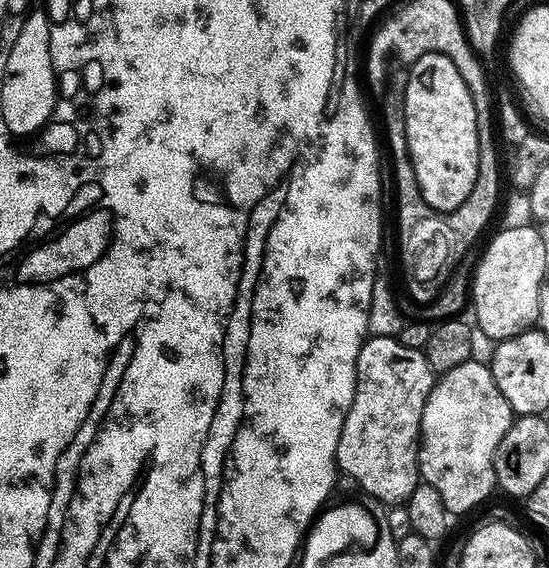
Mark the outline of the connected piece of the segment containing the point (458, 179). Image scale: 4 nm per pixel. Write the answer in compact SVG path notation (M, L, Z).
M425 53L420 59L414 60L410 67L411 72L406 72L405 75L407 88L403 98L403 132L407 138L413 173L417 177L421 197L425 197L425 201L434 211L456 211L464 201L470 199L479 172L477 109L461 73L457 73L457 65L453 65L447 55Z

